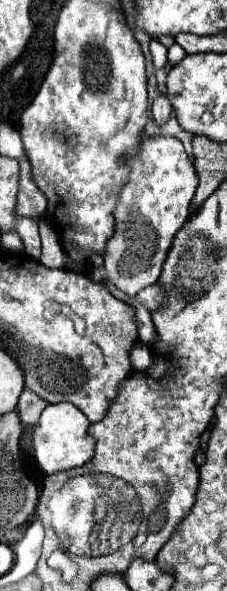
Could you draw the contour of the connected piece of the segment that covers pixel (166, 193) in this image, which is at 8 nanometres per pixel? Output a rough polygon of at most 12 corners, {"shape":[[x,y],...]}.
{"shape":[[142,135],[92,281],[128,297],[158,281],[190,217],[194,163]]}

